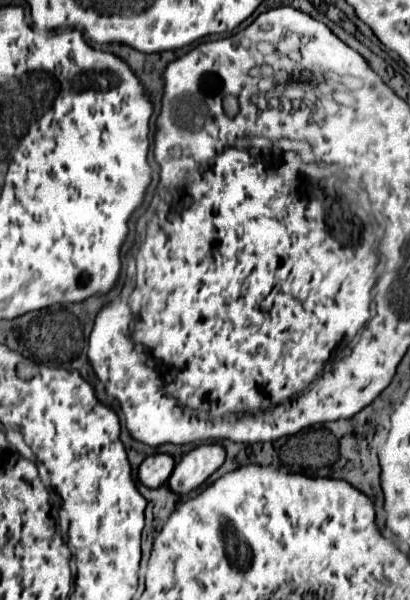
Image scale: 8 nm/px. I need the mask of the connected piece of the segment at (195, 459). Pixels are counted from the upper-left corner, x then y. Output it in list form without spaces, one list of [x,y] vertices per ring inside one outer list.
[[[201,444],[181,458],[167,484],[177,494],[189,494],[199,488],[223,462],[225,448],[221,444]]]

